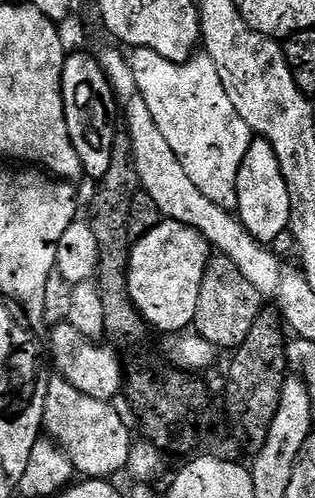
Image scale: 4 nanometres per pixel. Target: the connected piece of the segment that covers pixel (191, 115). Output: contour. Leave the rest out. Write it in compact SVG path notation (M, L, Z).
M135 49L131 53L130 63L134 70L134 78L138 82L140 96L150 106L150 114L154 114L154 122L158 122L158 130L162 130L166 142L170 142L170 150L178 154L186 174L190 174L190 182L202 190L210 202L232 210L238 202L236 179L242 166L242 158L246 158L246 150L254 139L254 133L248 124L234 110L234 102L230 102L230 94L226 94L226 86L222 86L222 78L218 78L218 66L214 66L207 54L193 55L185 64L162 58L162 54L154 54L154 50Z

